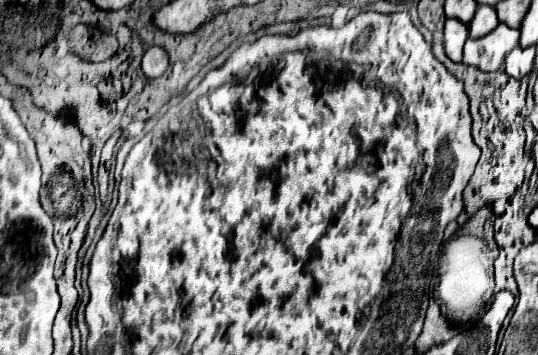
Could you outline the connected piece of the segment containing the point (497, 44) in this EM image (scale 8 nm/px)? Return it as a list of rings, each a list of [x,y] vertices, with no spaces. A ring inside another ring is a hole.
[[[499,23],[489,35],[479,39],[467,39],[463,61],[475,65],[481,71],[499,71],[505,65],[505,55],[519,45],[521,31]]]

